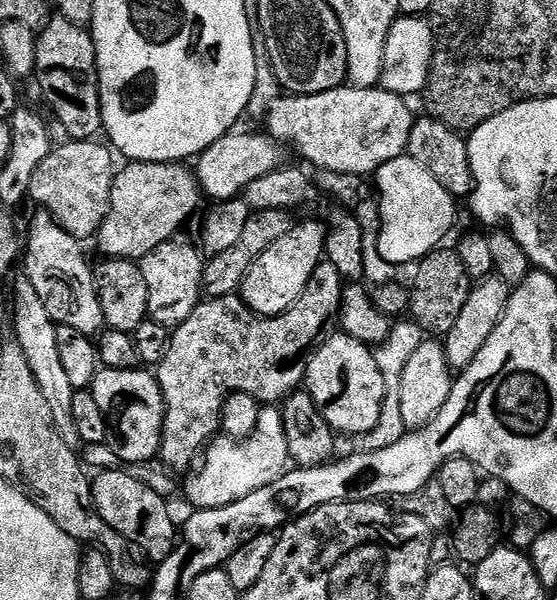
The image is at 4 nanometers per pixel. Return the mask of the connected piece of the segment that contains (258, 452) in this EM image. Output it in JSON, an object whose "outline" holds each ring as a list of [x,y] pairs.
{"outline":[[[263,407],[260,408],[256,429],[250,437],[235,440],[219,435],[212,440],[202,454],[197,468],[186,478],[187,497],[195,509],[225,507],[229,503],[237,503],[237,499],[245,499],[245,495],[261,487],[269,487],[269,483],[287,472],[288,468],[289,443],[285,443],[282,408]]]}

